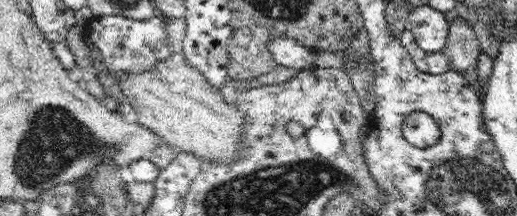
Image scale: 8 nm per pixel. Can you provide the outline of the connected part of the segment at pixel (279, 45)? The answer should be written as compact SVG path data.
M271 35L267 41L267 48L277 65L282 64L298 71L314 66L315 51L301 45L293 37Z

